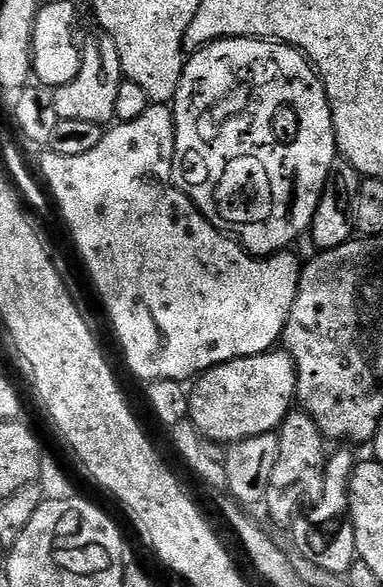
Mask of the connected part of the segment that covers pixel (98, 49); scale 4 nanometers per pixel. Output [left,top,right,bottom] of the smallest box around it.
[54,33,124,125]

